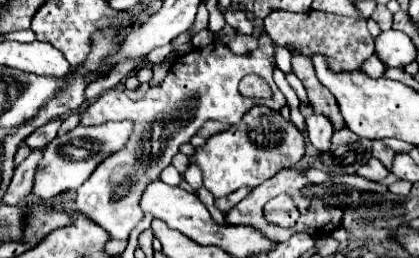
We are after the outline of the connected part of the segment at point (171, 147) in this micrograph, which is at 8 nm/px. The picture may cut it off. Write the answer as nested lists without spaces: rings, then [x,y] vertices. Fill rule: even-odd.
[[[258,36],[258,48],[252,50],[248,56],[236,56],[224,42],[212,42],[204,48],[176,58],[172,62],[172,68],[168,70],[168,76],[160,84],[152,86],[140,100],[130,100],[124,90],[112,88],[90,102],[86,108],[78,110],[80,126],[98,126],[108,120],[132,120],[134,132],[130,134],[126,146],[106,156],[92,172],[92,176],[76,190],[76,208],[82,214],[88,214],[88,218],[92,218],[94,222],[100,222],[100,226],[104,226],[104,230],[108,230],[112,238],[128,238],[130,230],[144,216],[140,200],[146,186],[160,178],[160,172],[170,166],[172,158],[180,152],[180,146],[188,144],[190,138],[198,134],[204,122],[220,120],[238,124],[242,116],[254,106],[266,106],[274,112],[280,112],[286,106],[284,94],[278,90],[272,78],[274,68],[274,44],[268,36]],[[246,74],[262,76],[274,90],[274,96],[270,100],[240,98],[238,82]]]

